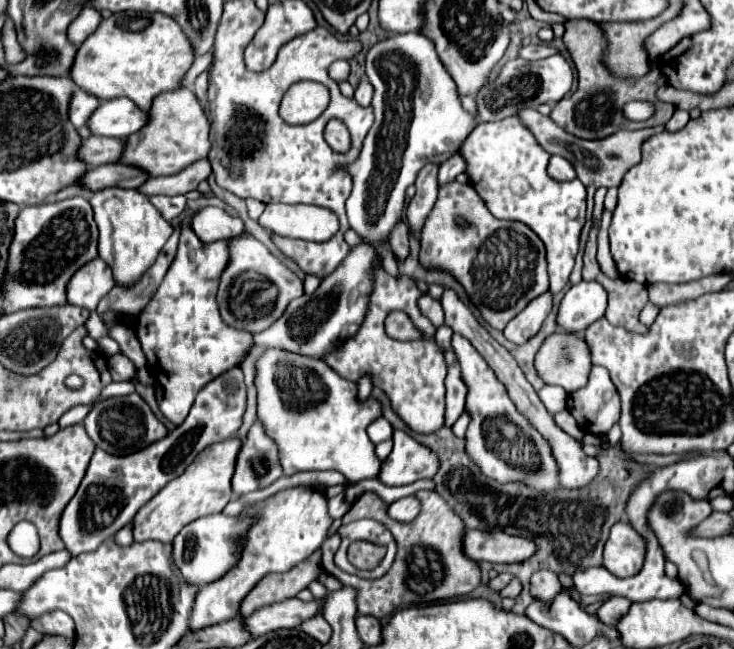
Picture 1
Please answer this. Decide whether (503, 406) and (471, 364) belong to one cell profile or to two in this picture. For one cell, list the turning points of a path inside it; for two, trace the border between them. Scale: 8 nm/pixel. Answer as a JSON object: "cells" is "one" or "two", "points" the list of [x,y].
{"cells":"one","points":[[490,403],[481,389]]}

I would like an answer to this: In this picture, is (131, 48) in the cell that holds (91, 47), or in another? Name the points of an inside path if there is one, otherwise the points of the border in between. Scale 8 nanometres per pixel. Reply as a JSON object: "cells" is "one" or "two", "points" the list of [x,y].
{"cells":"one","points":[[111,50]]}

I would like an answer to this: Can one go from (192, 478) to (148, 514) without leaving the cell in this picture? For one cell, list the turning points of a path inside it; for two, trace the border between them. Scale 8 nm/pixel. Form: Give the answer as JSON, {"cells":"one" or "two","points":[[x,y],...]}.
{"cells":"one","points":[[153,505],[146,512]]}

